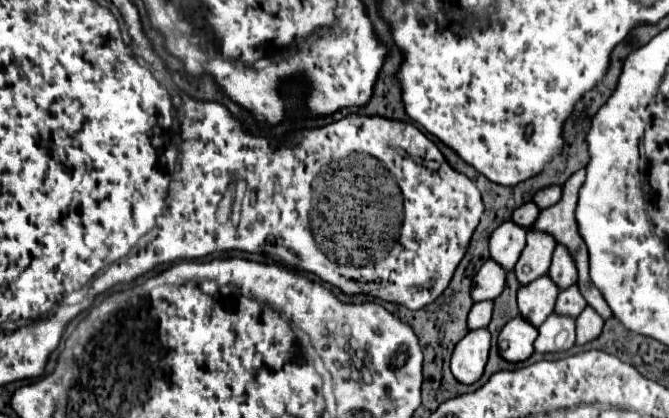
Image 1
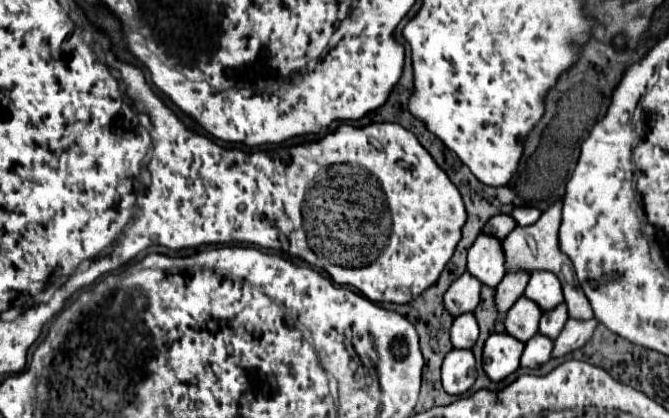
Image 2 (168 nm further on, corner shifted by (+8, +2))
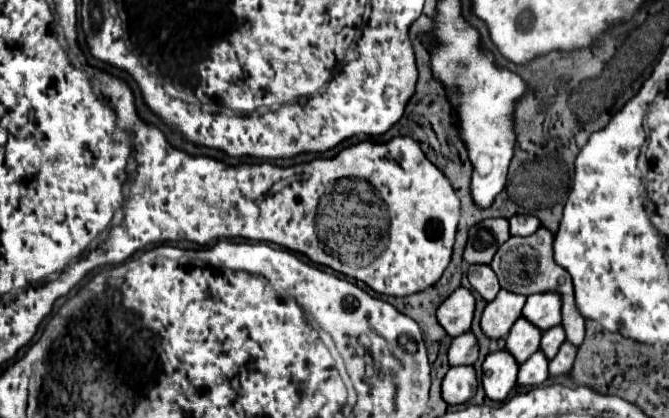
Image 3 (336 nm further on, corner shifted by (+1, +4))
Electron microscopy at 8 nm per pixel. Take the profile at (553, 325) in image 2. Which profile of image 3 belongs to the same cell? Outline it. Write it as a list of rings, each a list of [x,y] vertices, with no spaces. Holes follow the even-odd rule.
[[[559,326],[551,328],[551,332],[545,332],[541,338],[541,352],[545,354],[547,360],[553,360],[563,342],[565,342],[565,332],[561,332]]]

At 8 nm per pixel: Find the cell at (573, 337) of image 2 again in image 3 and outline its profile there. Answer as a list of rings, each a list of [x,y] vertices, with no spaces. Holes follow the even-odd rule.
[[[565,342],[557,356],[549,362],[549,376],[563,376],[563,374],[569,374],[571,366],[573,366],[573,360],[575,360],[575,352],[577,348],[573,348],[573,344]]]

